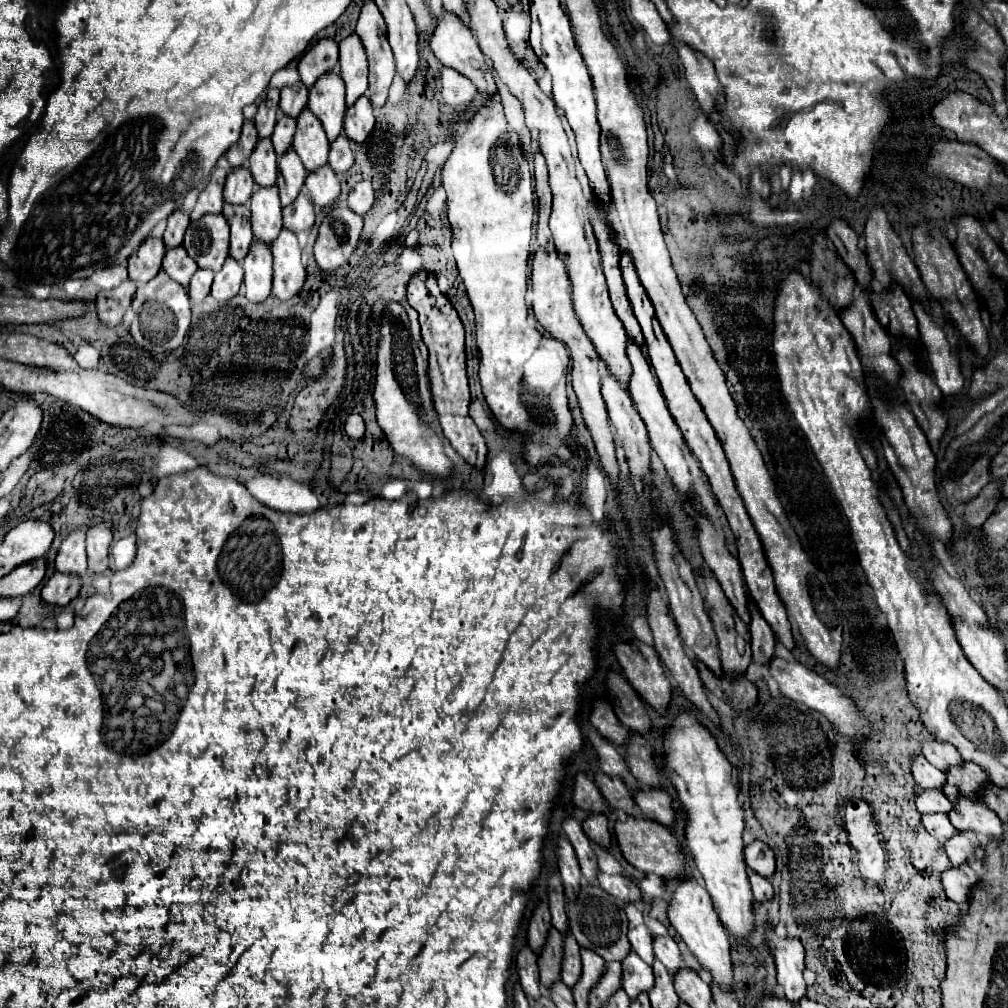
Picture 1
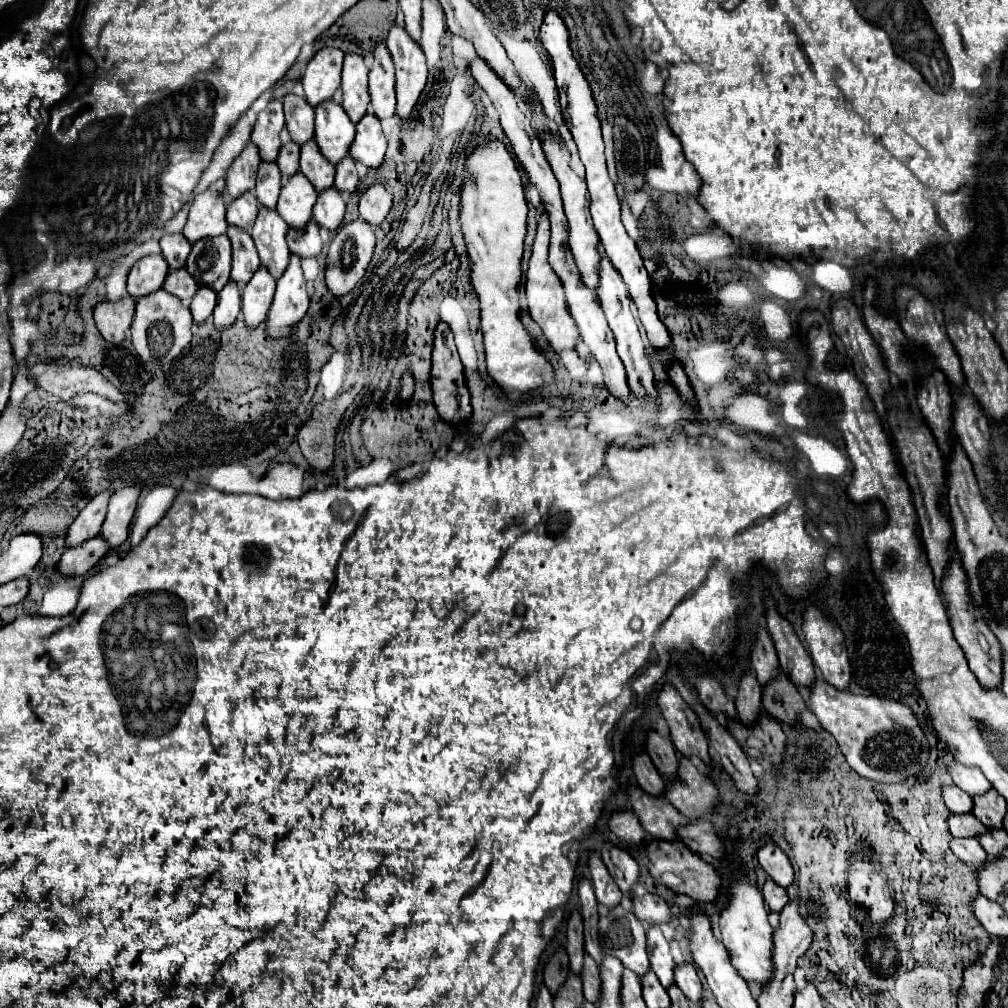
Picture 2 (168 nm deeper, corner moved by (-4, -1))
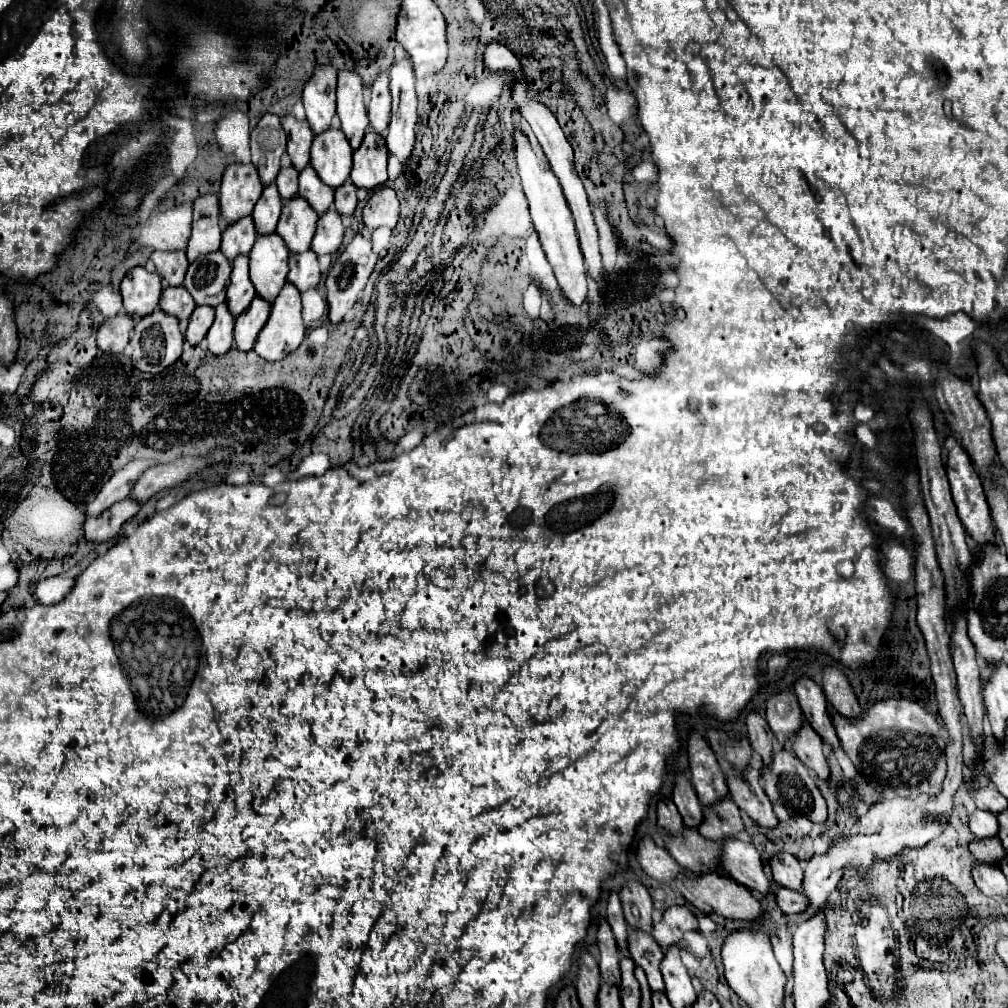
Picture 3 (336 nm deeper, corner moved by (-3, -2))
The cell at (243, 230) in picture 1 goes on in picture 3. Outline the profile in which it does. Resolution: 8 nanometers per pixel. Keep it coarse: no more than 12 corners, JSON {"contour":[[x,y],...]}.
{"contour":[[249,256],[233,260],[227,304],[239,316],[255,296]]}

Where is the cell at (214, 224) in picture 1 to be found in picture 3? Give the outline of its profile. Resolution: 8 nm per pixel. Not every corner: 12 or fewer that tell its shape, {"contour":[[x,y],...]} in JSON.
{"contour":[[223,252],[189,264],[183,284],[197,304],[225,300],[231,262]]}

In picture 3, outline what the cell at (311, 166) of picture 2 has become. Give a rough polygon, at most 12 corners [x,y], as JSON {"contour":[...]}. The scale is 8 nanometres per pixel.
{"contour":[[311,166],[299,174],[299,194],[319,216],[333,204],[333,188]]}

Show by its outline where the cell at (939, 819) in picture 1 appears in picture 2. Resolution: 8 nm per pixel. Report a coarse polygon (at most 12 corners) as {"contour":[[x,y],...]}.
{"contour":[[952,839],[956,857],[974,869],[988,861],[978,839]]}

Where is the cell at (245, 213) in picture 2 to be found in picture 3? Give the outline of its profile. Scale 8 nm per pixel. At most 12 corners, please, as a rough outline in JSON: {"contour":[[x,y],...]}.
{"contour":[[243,216],[223,232],[221,252],[233,260],[255,242],[255,224]]}

